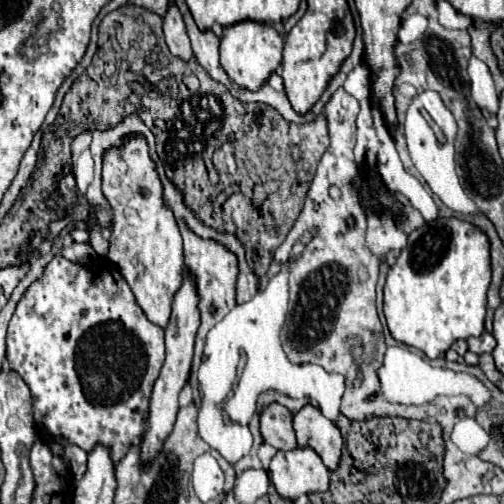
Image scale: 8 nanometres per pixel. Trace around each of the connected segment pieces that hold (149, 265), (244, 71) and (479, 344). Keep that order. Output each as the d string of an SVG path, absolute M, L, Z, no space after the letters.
M129 134L129 138L123 144L113 146L103 152L103 196L109 200L109 204L113 208L107 258L125 276L125 280L131 286L131 290L137 298L137 304L143 308L145 316L151 322L165 328L169 322L173 296L179 290L179 284L183 278L181 276L181 272L183 272L183 240L181 240L175 216L163 200L163 182L157 174L157 164L149 156L149 146L143 136Z
M243 20L243 24L233 24L231 28L223 28L219 54L221 66L231 80L235 80L241 88L259 90L263 82L267 82L269 74L277 70L281 64L283 52L283 36L275 30L273 24L255 24L255 20Z
M483 332L481 336L473 336L467 340L469 350L475 354L483 354L483 352L493 352L495 348L495 338L491 332Z

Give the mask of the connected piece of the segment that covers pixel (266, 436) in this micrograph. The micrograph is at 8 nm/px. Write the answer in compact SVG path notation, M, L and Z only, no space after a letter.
M271 404L261 414L263 440L283 452L297 448L297 440L295 440L295 432L293 432L291 422L293 422L293 414L285 406Z

